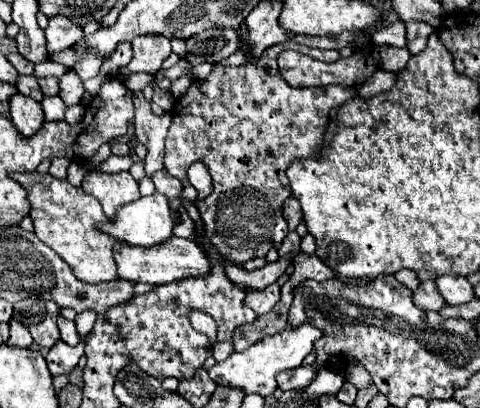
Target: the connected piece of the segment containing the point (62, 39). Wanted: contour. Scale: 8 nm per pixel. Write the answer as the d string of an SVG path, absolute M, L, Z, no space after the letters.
M65 16L49 18L47 26L47 52L57 54L69 46L75 46L83 38L83 28Z

